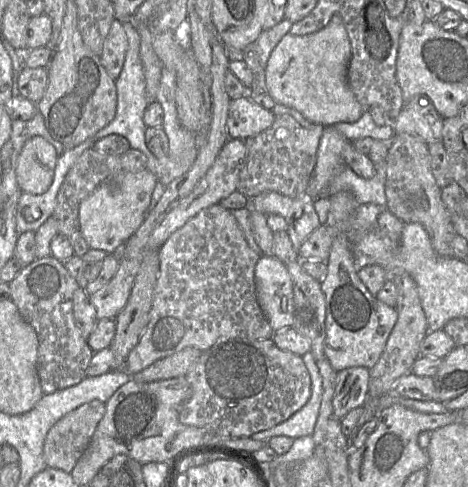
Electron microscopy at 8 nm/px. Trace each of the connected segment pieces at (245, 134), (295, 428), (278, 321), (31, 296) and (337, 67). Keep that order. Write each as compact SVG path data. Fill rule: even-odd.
M247 95L232 99L226 119L228 137L245 141L268 129L275 116L272 110L256 104Z
M310 351L303 356L303 361L311 378L311 395L306 404L284 422L268 430L251 436L253 440L268 441L274 436L288 436L297 439L312 436L322 402L322 377Z
M261 256L255 266L259 305L272 329L291 328L295 321L293 284L286 265L276 256Z
M49 255L23 266L8 284L11 300L38 337L37 372L43 393L51 394L81 382L94 351L75 325L73 294L82 286L80 281L69 273L64 262Z
M334 14L326 27L318 32L303 36L287 33L273 49L264 67L268 94L275 103L297 110L311 123L326 127L341 122L356 122L362 116L365 108L357 101L347 83L350 58L351 43L344 23L338 14Z

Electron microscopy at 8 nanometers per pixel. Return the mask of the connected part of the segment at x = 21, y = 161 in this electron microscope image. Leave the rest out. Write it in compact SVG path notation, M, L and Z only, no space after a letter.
M43 137L29 138L16 162L16 181L22 192L45 193L53 181L58 157L55 148Z

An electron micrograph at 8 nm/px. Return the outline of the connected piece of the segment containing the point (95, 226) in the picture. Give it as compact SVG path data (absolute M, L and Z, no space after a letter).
M147 168L100 184L79 207L80 231L91 249L113 254L138 230L149 211L152 193L160 185Z

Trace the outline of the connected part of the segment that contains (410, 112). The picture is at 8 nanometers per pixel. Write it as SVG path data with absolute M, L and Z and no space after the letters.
M417 95L405 103L396 117L397 133L406 133L425 143L442 142L443 117L426 95Z

